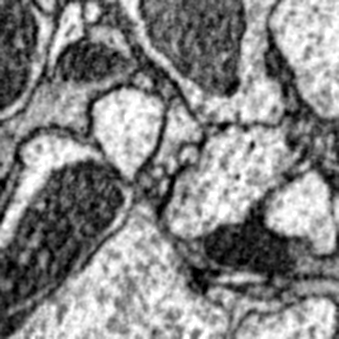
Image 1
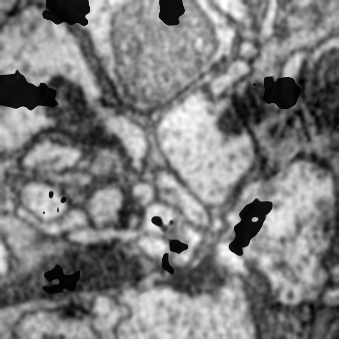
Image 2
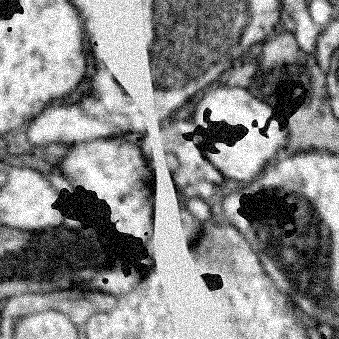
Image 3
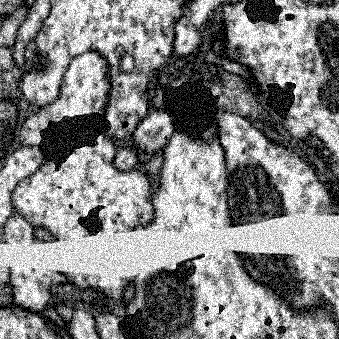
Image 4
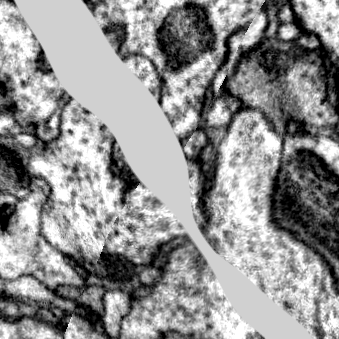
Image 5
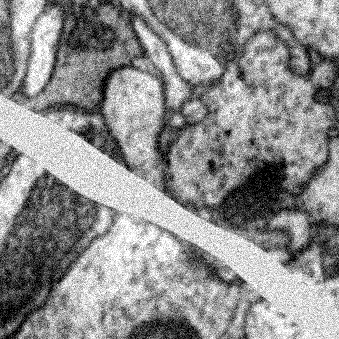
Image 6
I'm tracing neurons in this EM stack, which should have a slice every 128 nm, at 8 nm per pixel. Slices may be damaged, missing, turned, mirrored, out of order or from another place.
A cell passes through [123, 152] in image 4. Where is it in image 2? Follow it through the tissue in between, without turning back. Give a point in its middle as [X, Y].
[144, 193]

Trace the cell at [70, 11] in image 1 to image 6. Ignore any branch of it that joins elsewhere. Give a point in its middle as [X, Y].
[47, 28]

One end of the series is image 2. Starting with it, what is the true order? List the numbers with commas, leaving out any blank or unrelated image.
2, 3, 1, 6, 5, 4

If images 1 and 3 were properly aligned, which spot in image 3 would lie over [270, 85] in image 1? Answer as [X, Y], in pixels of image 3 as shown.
[69, 89]

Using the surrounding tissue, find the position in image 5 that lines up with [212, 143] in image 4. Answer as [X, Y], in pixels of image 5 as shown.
[266, 137]

